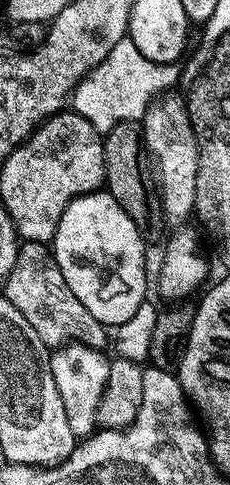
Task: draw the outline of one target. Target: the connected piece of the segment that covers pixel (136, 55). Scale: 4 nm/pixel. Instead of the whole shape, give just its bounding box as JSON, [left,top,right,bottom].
[73,40,176,132]

